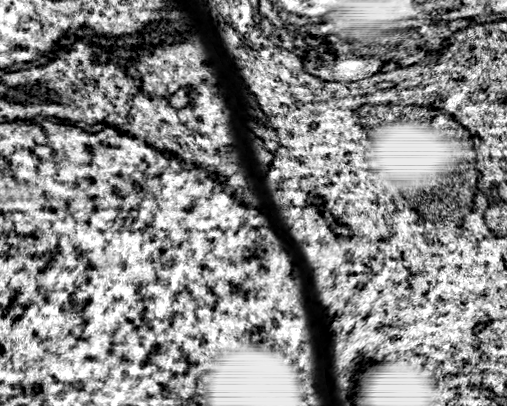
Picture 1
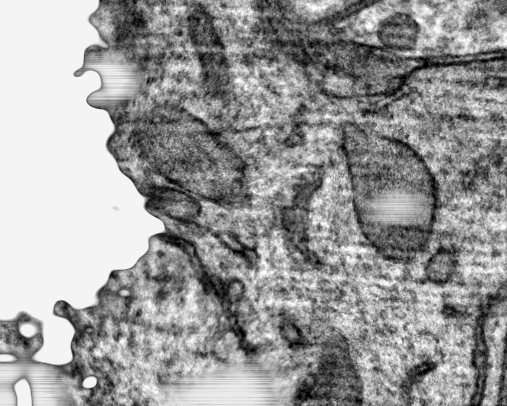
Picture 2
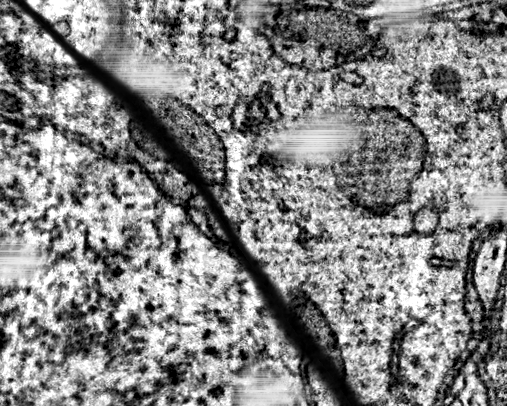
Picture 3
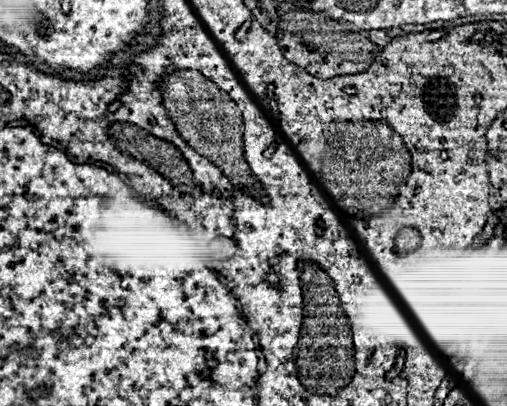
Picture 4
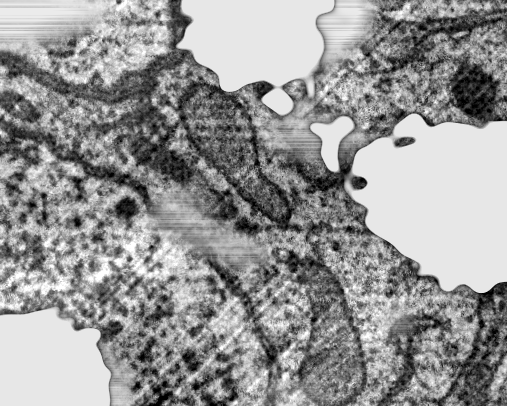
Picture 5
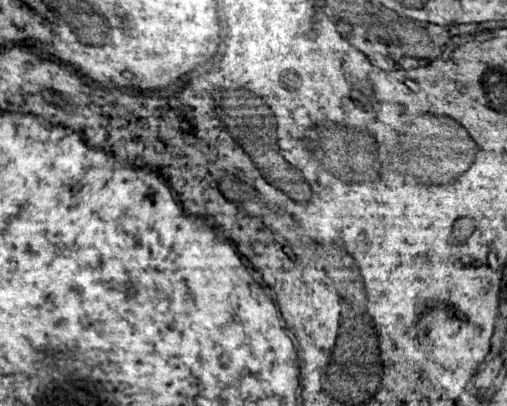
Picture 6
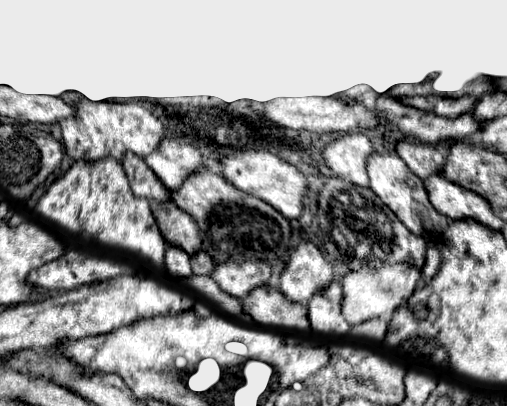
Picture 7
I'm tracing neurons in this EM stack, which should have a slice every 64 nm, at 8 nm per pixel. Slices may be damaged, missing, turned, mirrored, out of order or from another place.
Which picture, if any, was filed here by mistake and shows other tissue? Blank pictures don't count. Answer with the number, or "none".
7

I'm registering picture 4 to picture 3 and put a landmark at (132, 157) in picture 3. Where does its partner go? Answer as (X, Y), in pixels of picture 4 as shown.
(105, 159)

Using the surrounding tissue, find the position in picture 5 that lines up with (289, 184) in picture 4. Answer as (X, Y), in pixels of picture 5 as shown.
(301, 194)

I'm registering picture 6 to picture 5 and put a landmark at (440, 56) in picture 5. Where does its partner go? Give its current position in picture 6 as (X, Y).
(465, 57)

